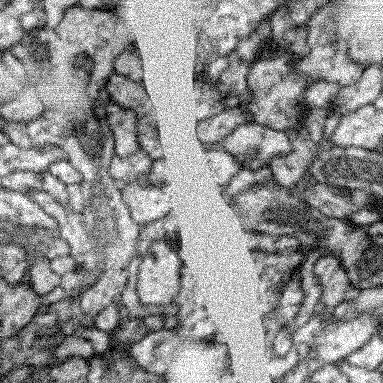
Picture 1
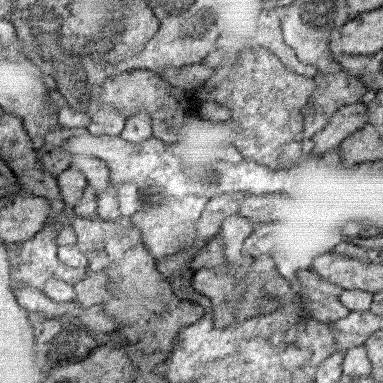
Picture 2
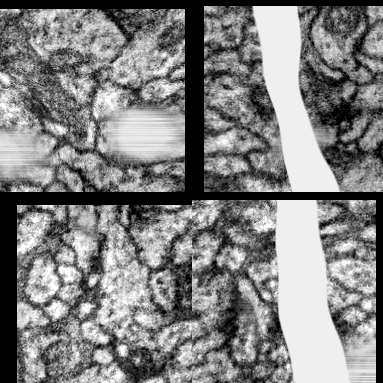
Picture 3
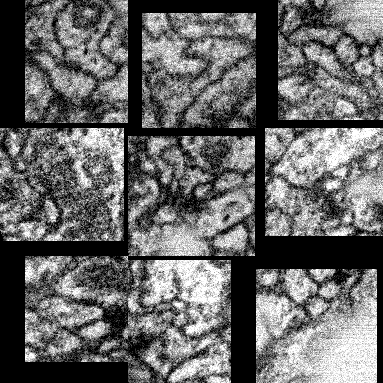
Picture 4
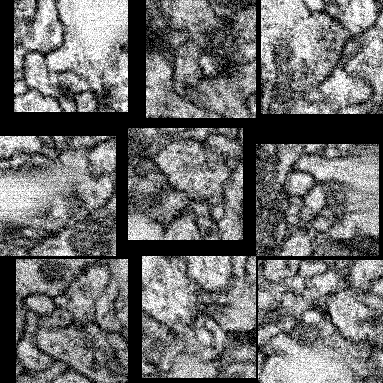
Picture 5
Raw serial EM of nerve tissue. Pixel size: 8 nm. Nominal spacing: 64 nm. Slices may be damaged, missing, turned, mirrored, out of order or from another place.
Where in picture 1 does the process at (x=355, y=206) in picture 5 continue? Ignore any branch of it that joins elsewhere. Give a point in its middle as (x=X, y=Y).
(x=21, y=181)

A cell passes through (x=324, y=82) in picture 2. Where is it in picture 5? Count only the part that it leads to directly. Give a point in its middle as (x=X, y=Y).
(x=36, y=77)

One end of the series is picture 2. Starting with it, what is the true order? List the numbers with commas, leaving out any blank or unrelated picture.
2, 3, 4, 1, 5

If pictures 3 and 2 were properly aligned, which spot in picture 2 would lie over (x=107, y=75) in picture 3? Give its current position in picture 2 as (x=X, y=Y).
(x=140, y=63)

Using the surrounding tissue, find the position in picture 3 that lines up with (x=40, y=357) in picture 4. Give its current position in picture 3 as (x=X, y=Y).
(x=245, y=261)

